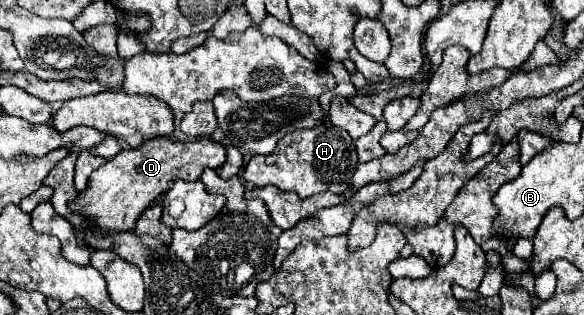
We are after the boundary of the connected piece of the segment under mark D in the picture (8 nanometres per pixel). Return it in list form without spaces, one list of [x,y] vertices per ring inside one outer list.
[[[153,137],[137,149],[119,151],[111,161],[93,171],[89,187],[71,203],[71,209],[91,217],[99,231],[131,231],[139,215],[169,189],[171,181],[195,181],[209,169],[219,169],[227,159],[225,147],[211,137],[195,137],[193,141],[177,141],[173,137]]]

